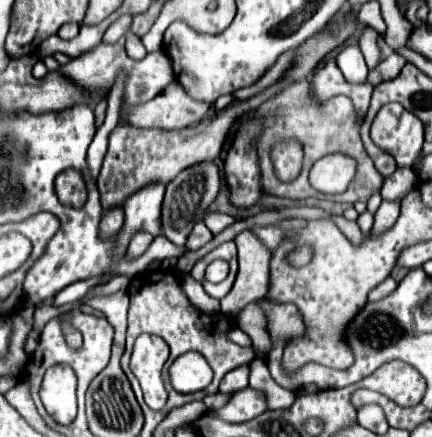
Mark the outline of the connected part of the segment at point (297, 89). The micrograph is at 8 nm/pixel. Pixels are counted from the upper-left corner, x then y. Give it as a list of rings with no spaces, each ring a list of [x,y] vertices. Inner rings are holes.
[[[305,79],[305,81],[297,81],[297,85],[289,85],[289,89],[285,89],[285,93],[279,93],[277,97],[273,97],[273,101],[267,101],[257,111],[259,113],[255,115],[255,119],[261,123],[261,137],[257,137],[255,149],[259,155],[261,185],[263,185],[265,193],[271,193],[277,197],[287,197],[287,199],[317,197],[317,199],[331,199],[331,201],[339,201],[339,203],[355,203],[355,201],[367,201],[375,191],[381,189],[383,175],[375,169],[373,161],[369,159],[369,155],[363,147],[363,141],[359,137],[359,115],[357,115],[353,103],[349,101],[349,97],[339,95],[339,97],[327,99],[325,103],[319,103],[313,97],[311,83]],[[281,137],[293,137],[293,139],[301,141],[303,149],[305,149],[303,171],[295,181],[289,181],[289,183],[277,181],[277,177],[273,175],[273,169],[269,167],[269,145],[273,145],[273,141],[281,141]],[[329,153],[343,153],[343,155],[357,159],[357,177],[353,179],[353,183],[349,185],[345,195],[319,193],[307,181],[311,165]]]

